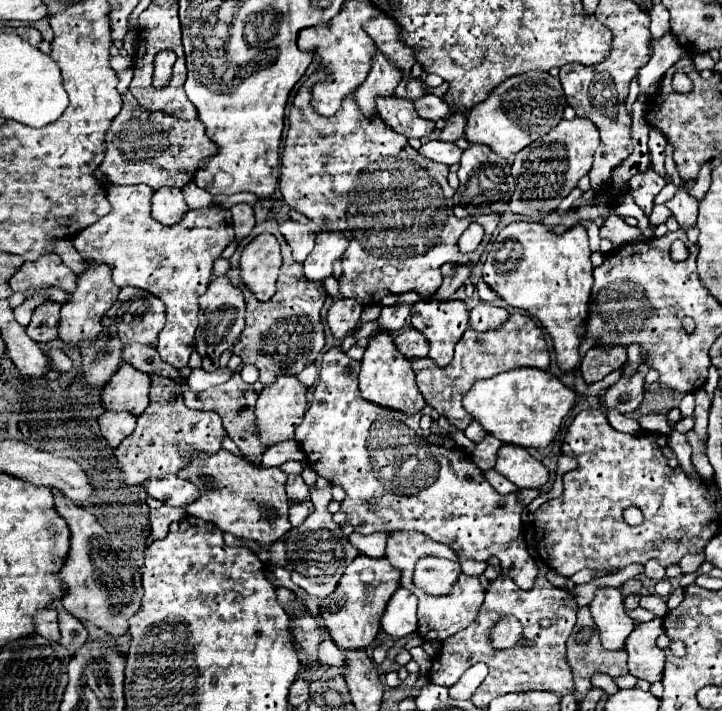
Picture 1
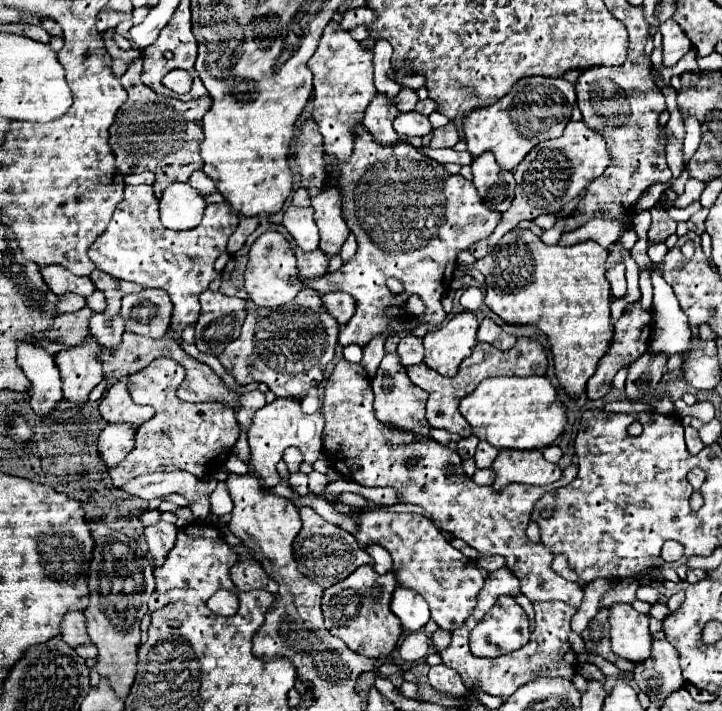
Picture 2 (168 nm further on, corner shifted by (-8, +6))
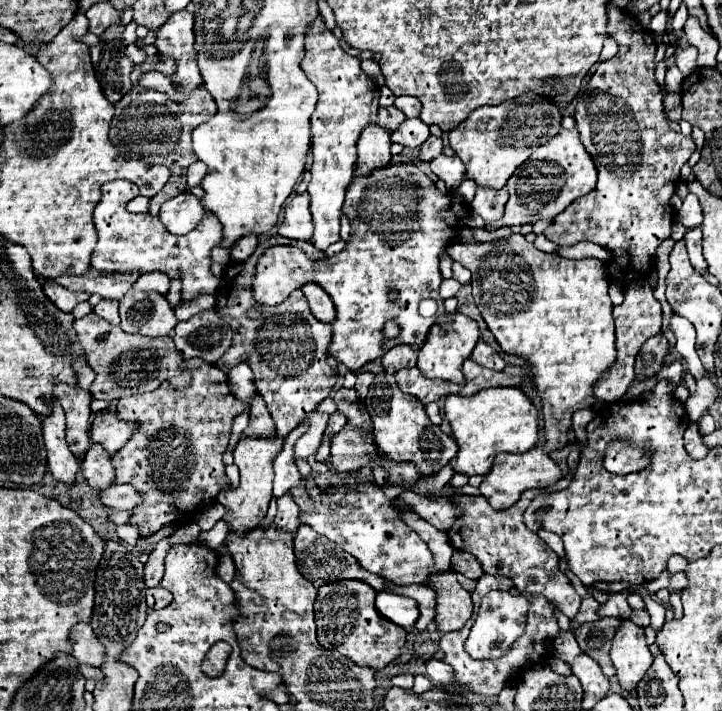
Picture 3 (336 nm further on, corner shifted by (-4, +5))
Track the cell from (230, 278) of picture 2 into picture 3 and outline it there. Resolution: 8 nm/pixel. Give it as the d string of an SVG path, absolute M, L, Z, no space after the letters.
M274 237L260 243L256 253L246 263L230 263L222 277L222 289L216 295L216 313L230 325L232 329L232 345L216 363L218 369L228 373L242 359L248 359L258 395L264 397L266 407L276 423L278 437L286 439L292 429L296 429L308 413L316 411L316 407L330 395L338 377L338 361L330 357L328 345L332 337L332 327L328 323L318 321L304 299L290 297L282 307L264 309L264 317L258 321L250 321L246 311L252 307L250 285L254 279L254 265L258 257L266 251L266 247L274 245Z

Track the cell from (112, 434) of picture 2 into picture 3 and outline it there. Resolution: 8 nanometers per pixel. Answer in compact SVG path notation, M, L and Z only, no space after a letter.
M92 445L86 453L82 461L82 473L86 483L96 491L104 491L106 487L114 485L112 459L100 445Z

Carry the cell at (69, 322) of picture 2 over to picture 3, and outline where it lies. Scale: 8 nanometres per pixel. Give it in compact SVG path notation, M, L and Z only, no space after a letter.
M96 313L76 319L74 329L86 351L88 365L96 373L96 379L90 385L90 393L94 399L114 401L136 393L154 391L158 389L158 385L162 385L162 381L172 381L178 375L182 377L182 389L188 387L190 371L182 369L182 357L178 357L172 337L128 335L120 327L114 327L102 317L98 317Z

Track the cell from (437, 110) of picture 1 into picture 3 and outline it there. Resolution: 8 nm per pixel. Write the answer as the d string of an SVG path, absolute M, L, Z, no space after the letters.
M398 97L394 103L406 117L418 117L420 115L420 101L416 97Z

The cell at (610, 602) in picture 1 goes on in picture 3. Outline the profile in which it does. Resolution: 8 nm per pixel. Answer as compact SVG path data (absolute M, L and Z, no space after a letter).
M630 619L622 621L622 627L612 639L610 657L616 667L616 679L624 691L636 691L638 681L642 681L654 661L644 639L644 629Z

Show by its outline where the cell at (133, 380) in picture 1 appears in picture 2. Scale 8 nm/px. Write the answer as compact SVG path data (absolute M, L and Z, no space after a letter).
M126 376L126 380L118 380L106 390L100 402L100 414L108 422L128 422L138 428L142 422L154 416L154 408L138 406L134 404L134 400L130 400L128 376Z

